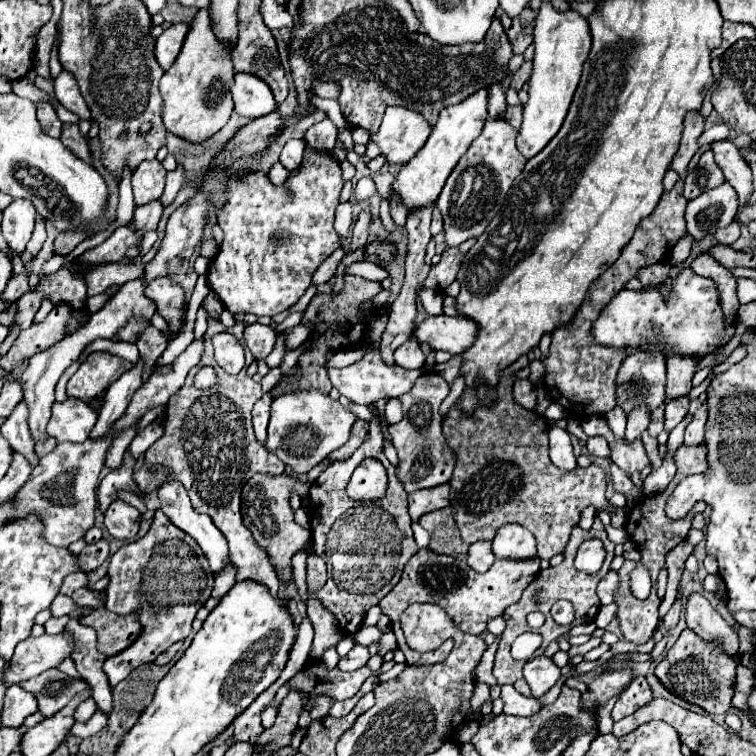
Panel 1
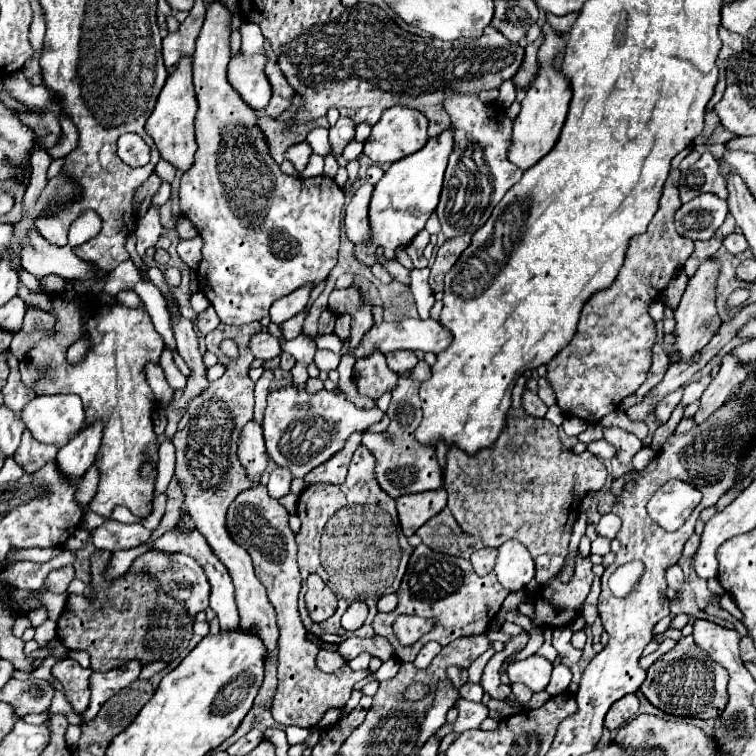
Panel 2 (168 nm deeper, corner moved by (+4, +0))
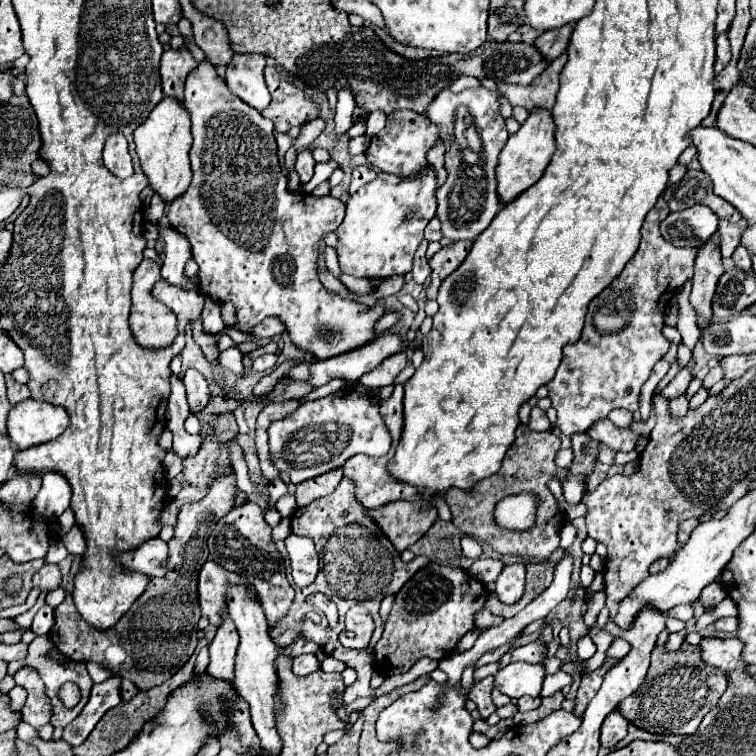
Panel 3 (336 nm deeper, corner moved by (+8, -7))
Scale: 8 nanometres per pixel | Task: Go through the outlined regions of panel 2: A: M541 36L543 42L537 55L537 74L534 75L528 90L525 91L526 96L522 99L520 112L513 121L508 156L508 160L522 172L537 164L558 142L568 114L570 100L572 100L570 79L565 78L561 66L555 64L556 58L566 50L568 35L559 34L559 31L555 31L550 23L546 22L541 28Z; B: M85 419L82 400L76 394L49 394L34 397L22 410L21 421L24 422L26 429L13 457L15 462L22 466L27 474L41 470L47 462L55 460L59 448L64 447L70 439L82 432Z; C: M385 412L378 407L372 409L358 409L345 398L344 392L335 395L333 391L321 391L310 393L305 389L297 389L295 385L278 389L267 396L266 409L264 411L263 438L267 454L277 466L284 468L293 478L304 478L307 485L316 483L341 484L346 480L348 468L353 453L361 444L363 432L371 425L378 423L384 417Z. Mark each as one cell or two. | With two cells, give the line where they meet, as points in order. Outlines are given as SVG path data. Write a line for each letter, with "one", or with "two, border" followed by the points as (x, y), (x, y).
A: one
B: two, border (26, 428), (39, 442), (50, 443), (58, 448)
C: two, border (362, 432), (355, 431), (345, 441), (340, 450), (327, 461), (311, 470), (305, 478)

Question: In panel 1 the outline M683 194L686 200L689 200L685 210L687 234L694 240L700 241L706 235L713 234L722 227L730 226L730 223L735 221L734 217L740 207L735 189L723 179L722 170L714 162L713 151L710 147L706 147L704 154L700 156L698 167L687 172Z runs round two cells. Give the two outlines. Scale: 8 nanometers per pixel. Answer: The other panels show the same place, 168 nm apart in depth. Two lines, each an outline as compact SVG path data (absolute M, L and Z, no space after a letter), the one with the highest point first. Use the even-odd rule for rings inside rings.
M706 147L704 154L700 156L698 167L693 171L687 172L683 194L686 200L698 197L702 192L709 191L723 185L722 170L714 162L713 151Z
M728 183L702 192L689 200L685 210L687 234L700 241L722 227L730 226L739 211L735 189Z

